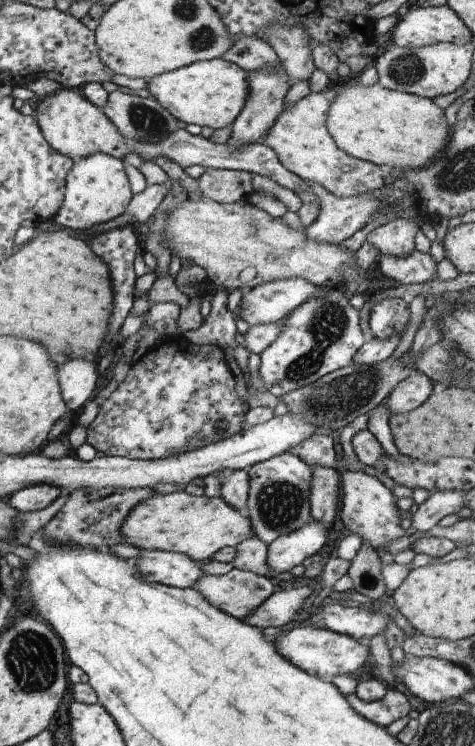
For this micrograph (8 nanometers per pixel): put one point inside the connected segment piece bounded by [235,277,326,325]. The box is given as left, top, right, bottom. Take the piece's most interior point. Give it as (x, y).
(268, 303)

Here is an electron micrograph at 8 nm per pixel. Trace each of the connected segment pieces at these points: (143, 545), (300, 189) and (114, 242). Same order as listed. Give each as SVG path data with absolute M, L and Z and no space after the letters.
M179 491L158 494L130 510L120 526L122 540L142 550L172 551L185 554L194 562L207 562L224 547L236 547L253 536L252 522L246 513L228 506L222 497L208 498Z
M178 129L165 138L160 138L156 144L132 140L131 145L134 152L138 152L146 160L154 160L154 158L164 156L164 158L169 158L172 162L176 161L183 168L200 164L206 169L246 170L246 172L256 173L274 180L276 184L280 184L283 188L292 190L302 203L308 204L312 202L320 205L320 198L314 193L312 186L309 186L300 176L286 170L282 162L280 162L280 158L276 156L276 152L263 143L248 144L248 146L242 146L242 148L230 148L226 143L214 144L210 139L204 138L202 135L193 135L186 129Z
M133 226L98 233L93 240L88 240L88 244L90 244L92 252L96 256L100 256L110 266L110 274L112 274L112 282L114 282L114 312L112 312L112 318L110 318L110 332L104 338L106 342L110 343L120 327L128 321L130 310L134 304L135 282L137 281L134 272L134 258L137 253L142 251L142 246Z

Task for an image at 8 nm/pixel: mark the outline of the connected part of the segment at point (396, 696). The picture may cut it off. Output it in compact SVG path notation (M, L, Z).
M391 686L382 700L364 702L356 696L355 692L346 696L346 698L350 706L360 716L364 716L364 718L384 727L390 726L398 718L408 716L408 713L412 710L408 697L406 697L406 691L400 686Z

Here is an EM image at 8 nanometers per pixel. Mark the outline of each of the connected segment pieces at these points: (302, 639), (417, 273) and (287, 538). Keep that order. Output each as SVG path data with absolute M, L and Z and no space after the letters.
M295 625L285 634L280 634L274 640L274 646L296 668L301 668L306 674L317 676L323 681L330 680L333 676L361 673L367 666L366 660L370 658L367 641L357 641L351 636L312 626Z
M417 249L402 256L394 258L388 254L379 255L377 261L381 274L392 278L397 284L418 284L423 282L427 285L429 281L438 278L436 273L437 263L430 253L422 253Z
M311 520L304 528L279 536L268 545L266 564L274 574L288 572L316 554L326 544L328 533L322 522Z

